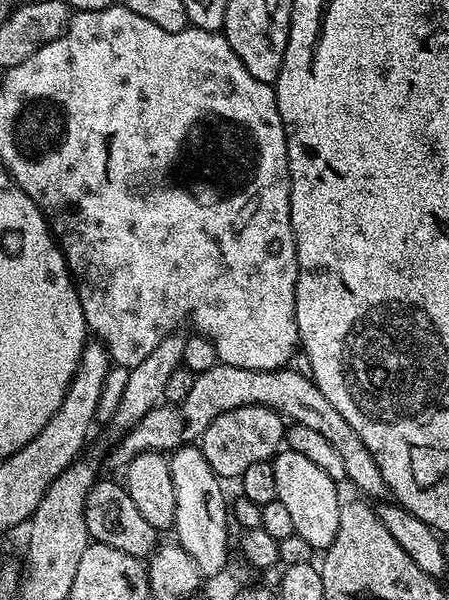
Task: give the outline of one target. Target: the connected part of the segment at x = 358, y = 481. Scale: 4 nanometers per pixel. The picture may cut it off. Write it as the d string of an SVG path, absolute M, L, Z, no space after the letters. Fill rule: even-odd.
M221 363L212 366L208 371L195 376L192 391L188 391L188 395L184 395L182 401L157 405L155 409L148 411L148 415L142 417L142 421L137 427L121 434L119 441L122 442L111 451L110 461L114 465L125 467L130 464L130 460L141 453L169 454L182 445L201 442L204 431L208 431L208 423L212 423L212 419L216 419L216 415L224 415L224 411L232 411L236 407L245 405L264 405L269 409L275 409L276 412L282 414L283 418L289 419L295 425L313 427L314 430L320 431L320 435L324 435L324 439L328 439L328 443L332 443L332 447L336 447L336 451L340 454L340 459L344 463L346 481L349 484L352 483L360 492L367 493L367 495L362 494L367 498L387 496L388 490L384 483L384 475L380 475L380 467L376 467L376 459L372 459L372 451L368 451L368 447L364 447L360 435L356 435L356 431L352 431L352 427L348 424L348 419L344 419L344 415L340 415L340 411L336 411L336 407L332 407L332 403L328 403L328 399L324 399L324 391L320 391L320 387L316 387L313 377L305 377L291 367L273 369L272 371L252 371L244 367L232 367Z

